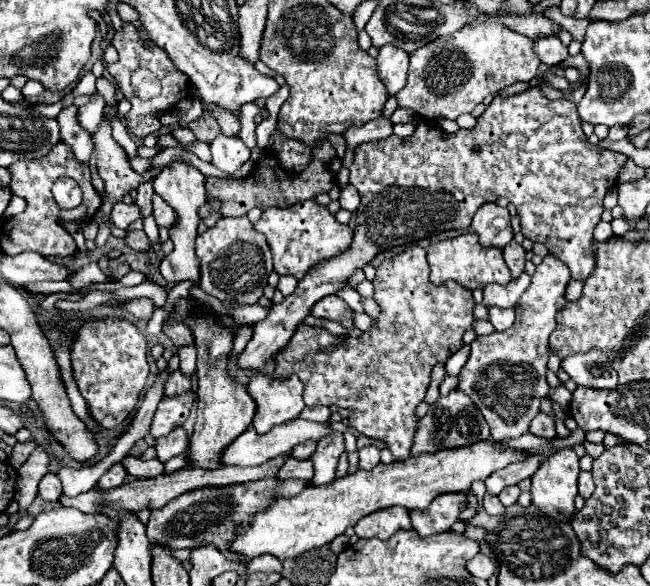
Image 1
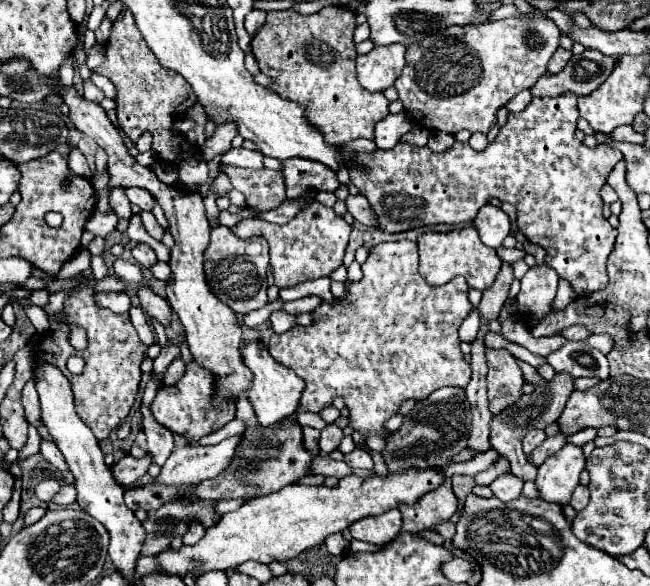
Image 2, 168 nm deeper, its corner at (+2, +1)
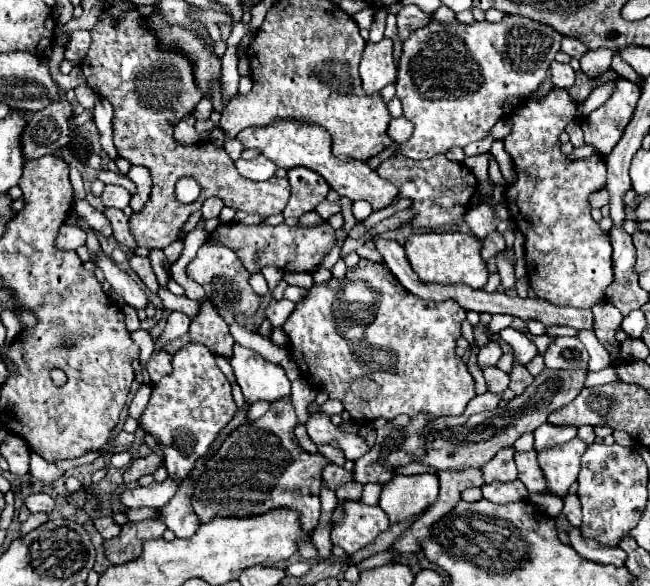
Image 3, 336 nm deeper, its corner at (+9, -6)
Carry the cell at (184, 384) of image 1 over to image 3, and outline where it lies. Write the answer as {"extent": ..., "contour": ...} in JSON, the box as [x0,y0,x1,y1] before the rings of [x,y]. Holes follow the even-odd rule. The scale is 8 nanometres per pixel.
{"extent":[146,350,172,384],"contour":[[[164,350],[154,352],[148,366],[146,366],[146,372],[154,384],[160,382],[168,372],[172,372],[172,356],[168,356]]]}

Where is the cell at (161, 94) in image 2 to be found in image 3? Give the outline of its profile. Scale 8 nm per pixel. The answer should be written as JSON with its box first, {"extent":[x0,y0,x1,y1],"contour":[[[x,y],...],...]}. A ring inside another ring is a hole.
{"extent":[80,10,290,248],"contour":[[[136,10],[122,14],[118,20],[110,20],[108,14],[102,14],[100,18],[98,26],[90,32],[92,46],[80,68],[88,86],[108,98],[114,106],[112,126],[118,154],[128,158],[132,164],[146,166],[152,174],[152,192],[148,202],[140,214],[130,216],[130,230],[136,244],[144,248],[166,248],[178,240],[182,224],[192,212],[200,210],[202,202],[210,196],[218,196],[226,206],[246,210],[248,214],[282,214],[290,196],[288,178],[254,182],[240,176],[228,154],[212,142],[182,146],[174,140],[174,124],[188,116],[202,98],[200,92],[196,92],[196,84],[192,84],[192,68],[188,68],[188,60],[184,60],[184,56],[176,56],[176,52],[160,52],[160,48],[156,48],[156,40],[140,28],[140,14]],[[184,176],[194,178],[202,188],[198,200],[192,204],[180,204],[174,194],[176,182]]]}

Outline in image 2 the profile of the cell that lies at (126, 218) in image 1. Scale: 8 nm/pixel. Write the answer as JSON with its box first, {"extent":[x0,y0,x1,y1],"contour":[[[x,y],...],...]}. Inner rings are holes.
{"extent":[85,211,117,237],"contour":[[[95,211],[91,217],[89,217],[89,221],[87,221],[87,225],[85,225],[85,231],[89,231],[89,233],[93,233],[93,235],[97,235],[97,237],[105,237],[107,233],[111,233],[113,229],[115,229],[115,225],[117,225],[117,215],[113,213],[113,211],[109,211],[109,213],[99,213],[99,211]]]}

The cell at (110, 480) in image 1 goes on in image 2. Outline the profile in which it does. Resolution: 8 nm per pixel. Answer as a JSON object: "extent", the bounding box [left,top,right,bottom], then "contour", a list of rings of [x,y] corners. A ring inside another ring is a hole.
{"extent":[111,453,153,485],"contour":[[[149,453],[143,459],[135,459],[135,457],[127,455],[119,463],[115,463],[111,467],[111,471],[113,471],[113,477],[117,479],[119,485],[133,485],[135,481],[139,481],[147,473],[151,463],[153,463],[153,457]]]}

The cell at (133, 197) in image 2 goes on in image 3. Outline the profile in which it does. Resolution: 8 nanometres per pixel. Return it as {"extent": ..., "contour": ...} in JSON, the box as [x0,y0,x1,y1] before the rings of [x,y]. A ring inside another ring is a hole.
{"extent":[102,186,130,208],"contour":[[[106,186],[106,190],[102,192],[102,202],[104,206],[112,206],[112,208],[128,208],[130,206],[130,192],[124,190],[122,186]]]}

